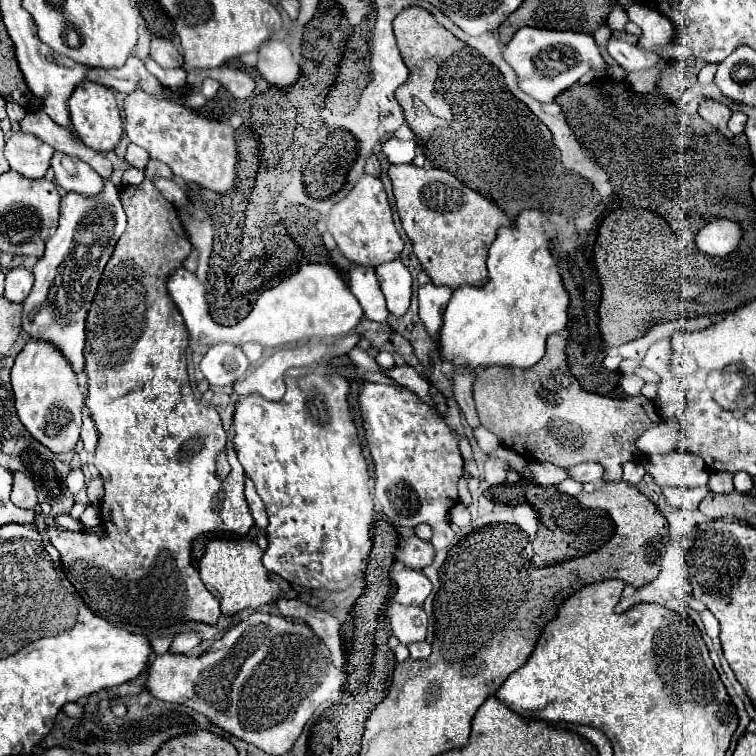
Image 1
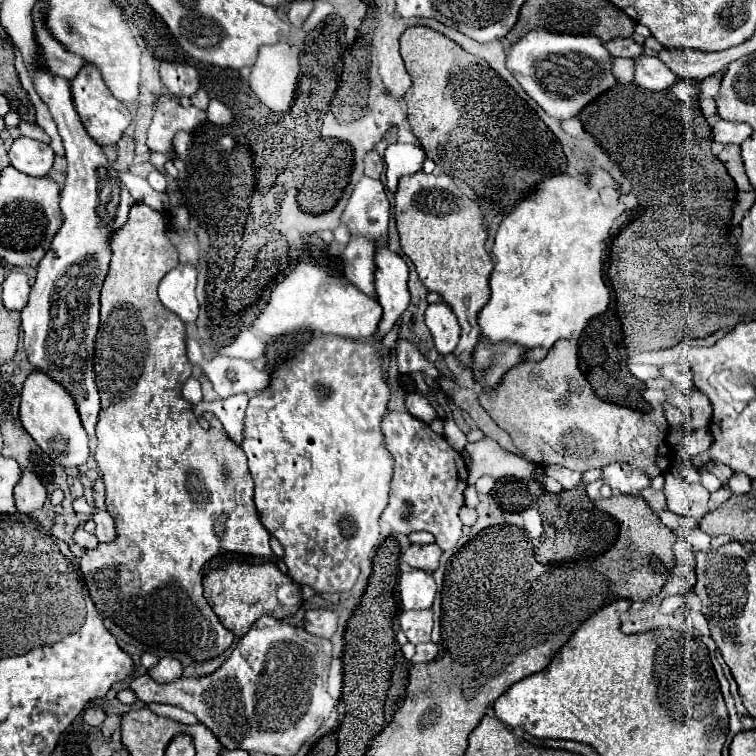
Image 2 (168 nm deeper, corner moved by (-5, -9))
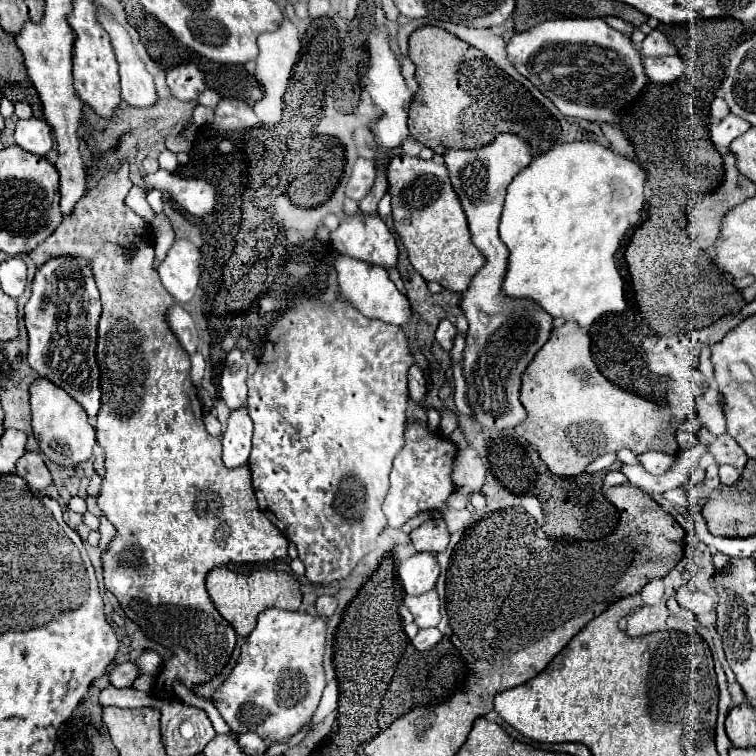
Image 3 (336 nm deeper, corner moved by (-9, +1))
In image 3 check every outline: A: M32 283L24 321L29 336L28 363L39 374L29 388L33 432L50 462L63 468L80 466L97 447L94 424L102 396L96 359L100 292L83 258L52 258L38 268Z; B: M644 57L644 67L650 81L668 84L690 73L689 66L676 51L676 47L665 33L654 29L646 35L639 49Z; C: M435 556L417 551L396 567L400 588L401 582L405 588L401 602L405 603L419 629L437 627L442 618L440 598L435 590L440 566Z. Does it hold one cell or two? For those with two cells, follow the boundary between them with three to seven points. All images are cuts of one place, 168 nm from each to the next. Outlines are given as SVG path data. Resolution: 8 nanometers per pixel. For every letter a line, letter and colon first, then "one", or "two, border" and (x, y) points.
A: two, border (39, 377), (49, 380), (72, 397), (81, 406), (93, 424)
B: two, border (676, 53), (660, 55), (644, 57)
C: two, border (434, 589), (429, 589), (420, 594), (403, 594)

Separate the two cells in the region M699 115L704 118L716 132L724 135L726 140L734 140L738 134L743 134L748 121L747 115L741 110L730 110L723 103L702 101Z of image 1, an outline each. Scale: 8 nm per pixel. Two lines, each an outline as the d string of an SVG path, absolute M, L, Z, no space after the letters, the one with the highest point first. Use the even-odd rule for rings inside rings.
M702 101L702 104L699 108L699 115L704 118L716 132L724 135L726 140L734 140L735 135L732 131L729 131L727 123L730 119L733 110L723 103L711 102L711 101Z
M733 110L727 126L729 131L732 131L735 136L738 136L738 134L743 134L747 121L748 117L744 112L741 112L741 110Z

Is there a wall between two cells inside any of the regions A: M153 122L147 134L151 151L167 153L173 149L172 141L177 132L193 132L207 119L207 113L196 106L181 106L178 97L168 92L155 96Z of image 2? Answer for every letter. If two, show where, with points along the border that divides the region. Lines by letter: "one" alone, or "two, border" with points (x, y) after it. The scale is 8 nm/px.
A: one

